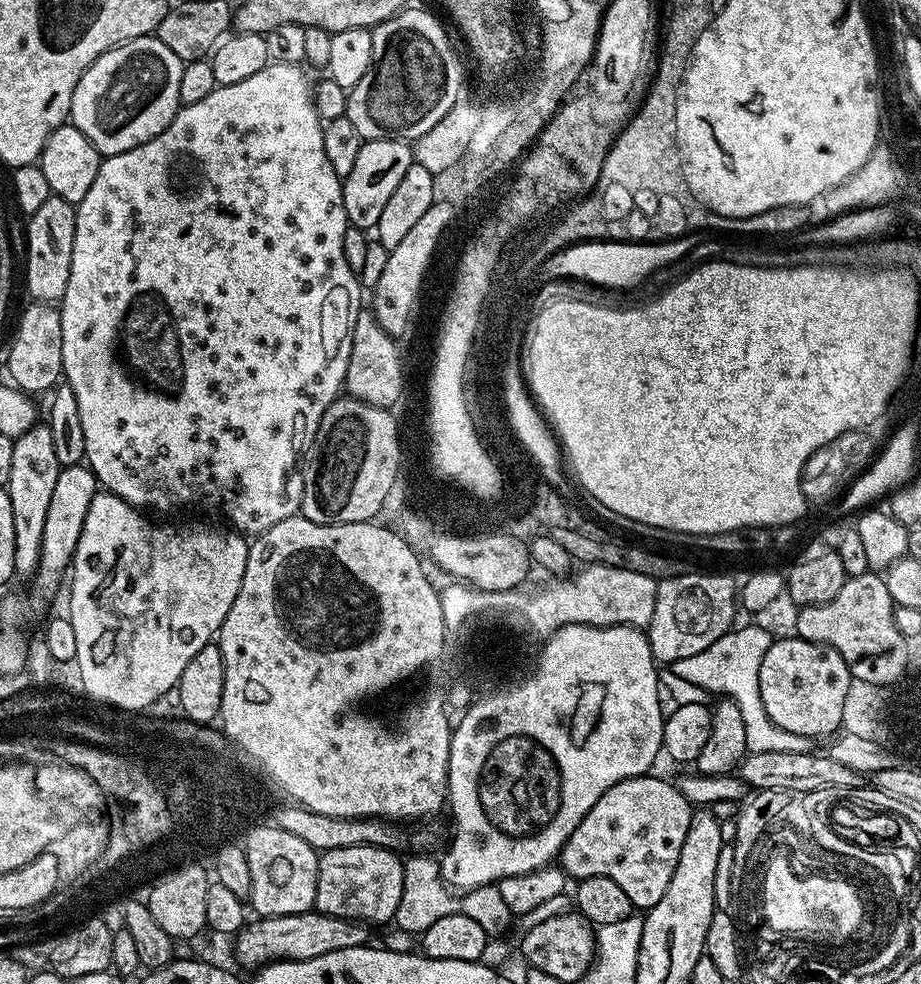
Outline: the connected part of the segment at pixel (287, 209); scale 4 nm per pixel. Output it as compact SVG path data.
M270 62L265 68L258 70L258 74L250 74L250 78L245 78L243 82L219 85L213 92L206 94L206 98L202 98L202 102L183 105L170 122L170 126L166 126L166 130L162 130L162 134L150 138L145 144L134 146L117 156L101 159L98 178L94 178L94 186L90 186L90 190L86 190L86 198L82 198L82 202L76 205L74 254L70 262L70 278L64 299L59 305L62 318L62 362L64 363L62 376L73 388L74 397L78 402L78 413L85 438L84 460L87 467L91 468L92 473L96 475L97 485L103 491L112 492L118 498L122 498L133 508L147 510L149 513L172 512L175 508L188 508L191 504L201 504L204 508L213 508L214 511L221 512L232 523L229 525L235 531L247 534L252 538L259 536L261 532L270 530L270 526L278 526L278 522L300 512L302 490L304 489L300 447L304 443L307 445L309 442L315 441L316 431L322 422L322 414L326 414L326 410L338 399L345 387L344 379L347 364L351 358L354 326L362 309L362 303L360 303L362 289L358 273L350 268L349 263L346 262L346 256L343 254L343 235L346 234L350 225L344 205L342 177L334 174L334 166L330 166L330 158L326 158L326 146L322 146L324 124L316 111L313 85L311 83L308 85L308 76L302 69L304 68L300 64Z

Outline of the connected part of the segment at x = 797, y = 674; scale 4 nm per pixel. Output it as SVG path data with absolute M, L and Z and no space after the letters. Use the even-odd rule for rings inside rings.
M789 635L789 640L773 639L772 645L762 658L760 686L765 714L782 730L818 738L828 736L839 729L843 722L843 706L846 704L846 692L852 680L852 671L846 666L842 654L830 646L818 642L802 640L799 636Z

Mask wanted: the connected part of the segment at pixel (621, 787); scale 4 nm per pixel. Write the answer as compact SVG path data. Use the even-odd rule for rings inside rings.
M645 774L618 782L607 788L602 798L598 798L598 802L594 802L591 810L584 815L582 822L578 822L574 834L570 834L560 852L559 867L564 875L576 882L586 878L610 878L622 886L633 909L650 909L659 902L662 894L666 894L666 886L670 886L670 878L674 878L674 866L678 866L693 811L693 805L680 793L675 783L660 780L657 776Z

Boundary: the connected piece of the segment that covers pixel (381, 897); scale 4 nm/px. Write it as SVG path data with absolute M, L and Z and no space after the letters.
M372 844L323 853L319 857L320 873L316 875L315 911L368 926L388 924L402 901L405 861L396 854L393 849L375 848Z

